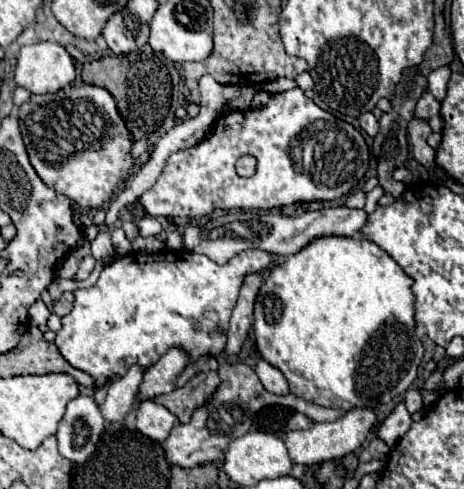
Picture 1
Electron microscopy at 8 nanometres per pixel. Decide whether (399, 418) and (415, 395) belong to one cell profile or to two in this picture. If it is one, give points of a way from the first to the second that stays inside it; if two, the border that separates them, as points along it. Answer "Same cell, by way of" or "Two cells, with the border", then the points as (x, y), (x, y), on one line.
Two cells, with the border (402, 399), (405, 403), (405, 406), (407, 407), (407, 410), (412, 414)

